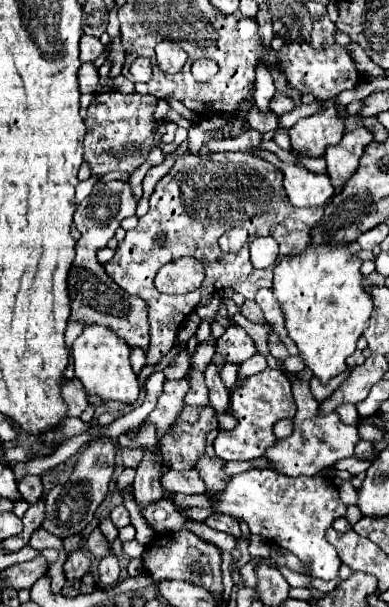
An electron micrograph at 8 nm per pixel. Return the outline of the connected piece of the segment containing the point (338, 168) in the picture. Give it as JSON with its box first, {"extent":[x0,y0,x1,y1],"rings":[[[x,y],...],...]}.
{"extent":[326,127,372,195],"rings":[[[358,127],[354,131],[344,133],[342,141],[338,145],[330,145],[326,149],[326,163],[328,163],[328,175],[332,179],[332,185],[336,187],[336,195],[342,191],[342,185],[352,177],[354,169],[358,169],[358,159],[364,153],[364,147],[372,141],[372,133],[364,127]]]}

